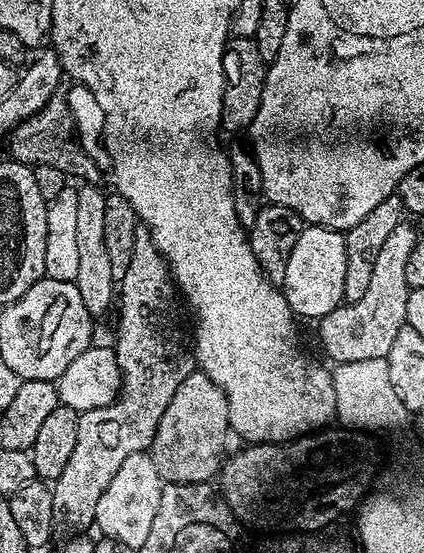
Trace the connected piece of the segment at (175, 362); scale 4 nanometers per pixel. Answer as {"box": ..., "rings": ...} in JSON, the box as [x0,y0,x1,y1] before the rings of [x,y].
{"box":[53,227,196,530],"rings":[[[145,227],[136,230],[136,246],[132,254],[132,263],[128,266],[128,274],[120,281],[120,291],[116,296],[118,308],[118,341],[112,344],[118,370],[122,375],[122,384],[118,396],[108,405],[93,408],[81,413],[76,426],[76,447],[68,457],[60,478],[53,481],[54,506],[57,515],[70,528],[86,530],[94,524],[96,502],[100,502],[100,494],[108,490],[108,482],[112,482],[112,474],[120,470],[124,458],[128,454],[144,452],[149,449],[156,434],[156,426],[168,406],[172,402],[172,394],[195,371],[196,361],[191,345],[188,343],[188,332],[182,329],[182,316],[178,313],[179,301],[176,299],[176,288],[170,278],[166,260],[156,250],[149,231]]]}

